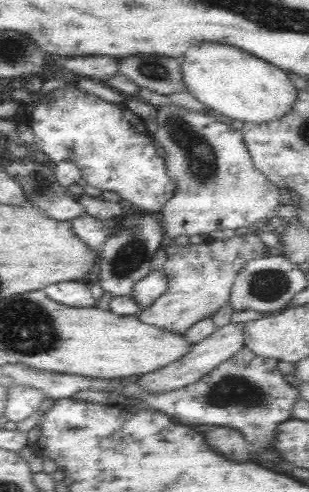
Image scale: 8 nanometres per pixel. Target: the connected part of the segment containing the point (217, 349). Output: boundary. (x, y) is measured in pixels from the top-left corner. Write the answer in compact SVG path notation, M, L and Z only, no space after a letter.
M238 322L228 324L220 329L215 329L215 332L208 337L205 337L201 342L191 345L185 352L185 356L181 356L179 360L173 360L171 364L164 365L162 368L149 372L148 374L138 376L136 379L139 386L147 392L161 392L161 390L175 390L183 388L187 384L193 384L196 380L203 378L209 372L215 370L233 358L235 354L246 346L245 342L245 327L249 322Z

